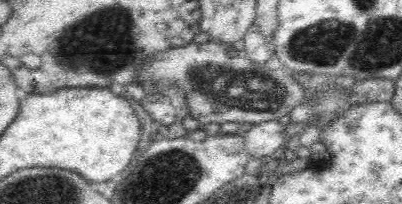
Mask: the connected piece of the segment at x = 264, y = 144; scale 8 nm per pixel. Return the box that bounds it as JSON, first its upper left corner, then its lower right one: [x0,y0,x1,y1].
[242,120,287,158]

